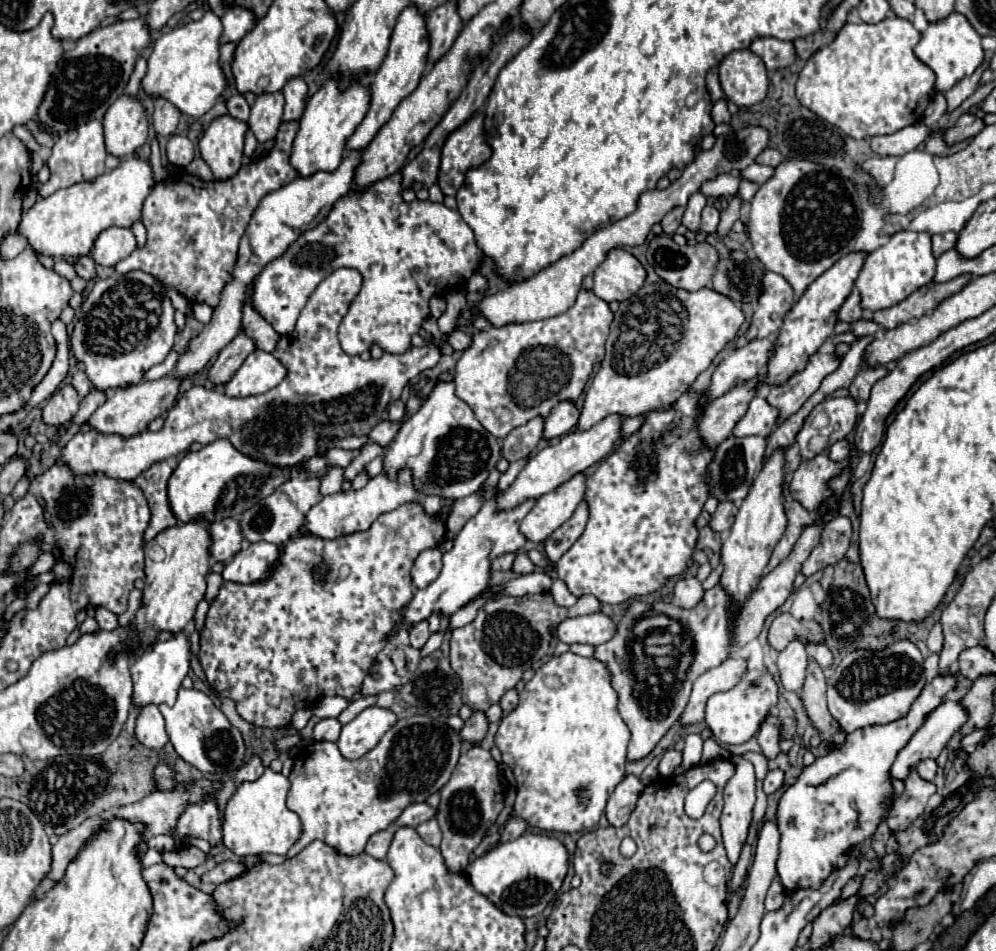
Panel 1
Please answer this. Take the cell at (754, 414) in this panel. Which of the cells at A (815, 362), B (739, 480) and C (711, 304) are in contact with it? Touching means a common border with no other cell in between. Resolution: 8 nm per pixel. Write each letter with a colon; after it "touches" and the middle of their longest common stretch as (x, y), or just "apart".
A: touches (774, 407)
B: touches (749, 435)
C: apart

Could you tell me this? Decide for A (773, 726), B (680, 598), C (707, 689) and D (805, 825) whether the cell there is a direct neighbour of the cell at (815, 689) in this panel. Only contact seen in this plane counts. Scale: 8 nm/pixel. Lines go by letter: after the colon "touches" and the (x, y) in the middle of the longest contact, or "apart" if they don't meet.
A: apart
B: apart
C: apart
D: touches (842, 742)

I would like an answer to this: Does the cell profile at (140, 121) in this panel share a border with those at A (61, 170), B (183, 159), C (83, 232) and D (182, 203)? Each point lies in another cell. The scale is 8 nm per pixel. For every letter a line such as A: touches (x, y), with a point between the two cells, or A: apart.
A: touches (103, 137)
B: apart
C: touches (128, 156)
D: apart

